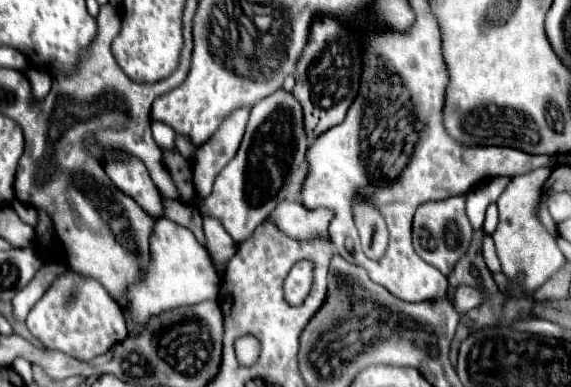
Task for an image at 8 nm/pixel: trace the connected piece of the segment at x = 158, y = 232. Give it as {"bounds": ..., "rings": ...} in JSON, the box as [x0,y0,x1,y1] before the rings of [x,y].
{"bounds":[126,218,220,332],"rings":[[[160,218],[154,226],[154,238],[150,238],[152,264],[146,278],[128,292],[130,296],[130,314],[126,314],[126,324],[130,332],[144,328],[146,320],[158,312],[182,306],[198,304],[204,300],[214,300],[220,288],[220,276],[216,274],[206,248],[196,240],[194,232],[186,226],[180,226],[168,218]]]}

